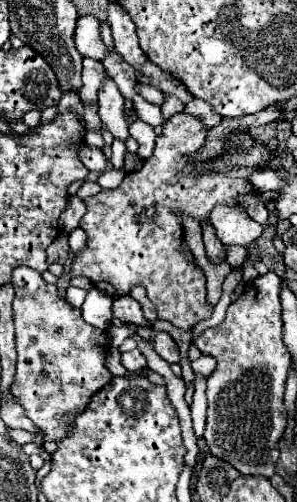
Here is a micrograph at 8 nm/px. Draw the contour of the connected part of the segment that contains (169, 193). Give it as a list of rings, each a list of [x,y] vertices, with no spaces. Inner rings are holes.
[[[179,112],[163,124],[163,134],[157,136],[157,144],[153,156],[143,162],[143,166],[135,172],[129,172],[125,180],[113,190],[101,190],[97,196],[85,200],[87,214],[81,220],[81,228],[87,234],[87,248],[75,256],[71,274],[73,276],[87,276],[95,288],[103,290],[105,294],[117,298],[129,294],[133,286],[143,286],[147,290],[147,298],[155,304],[157,316],[161,320],[171,322],[177,328],[189,330],[199,320],[205,320],[213,314],[213,306],[207,302],[207,278],[195,258],[189,258],[183,252],[183,238],[185,226],[183,216],[195,218],[199,224],[209,222],[209,214],[213,206],[239,206],[239,196],[257,194],[257,190],[247,180],[253,172],[265,170],[271,162],[279,162],[281,154],[275,148],[265,146],[249,132],[233,132],[225,138],[225,152],[219,158],[211,160],[195,160],[195,154],[205,146],[209,128],[201,122],[201,118]],[[217,172],[217,184],[207,184],[207,174]]]

